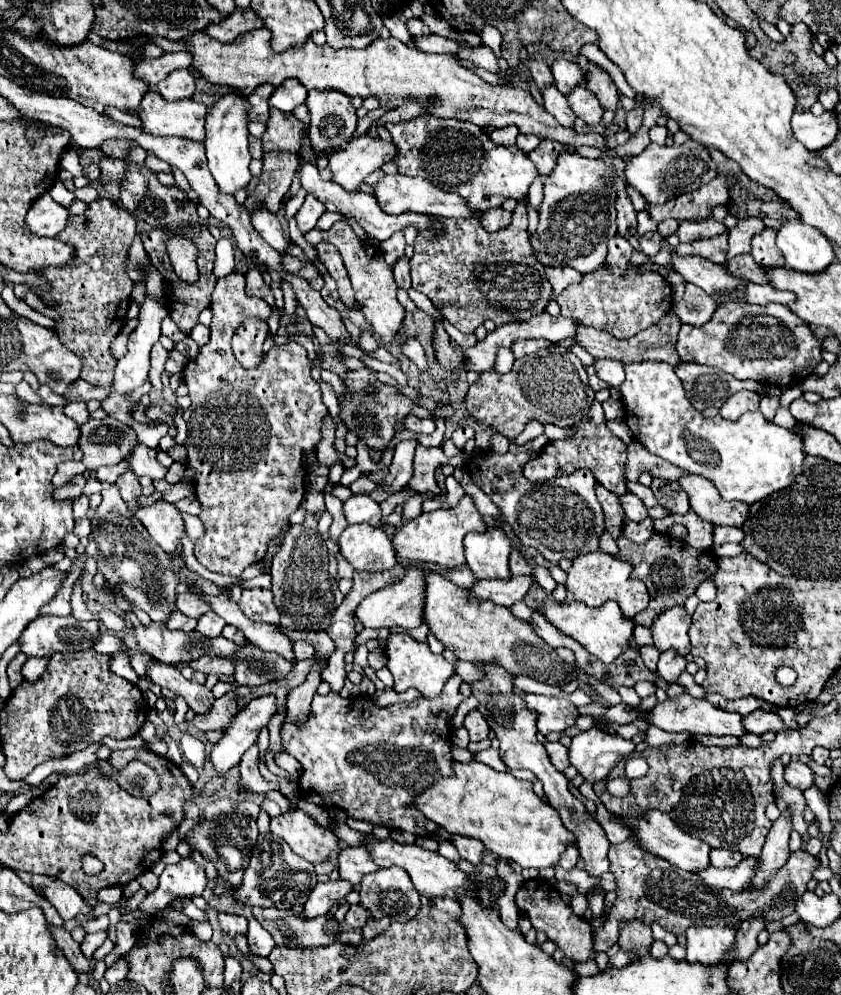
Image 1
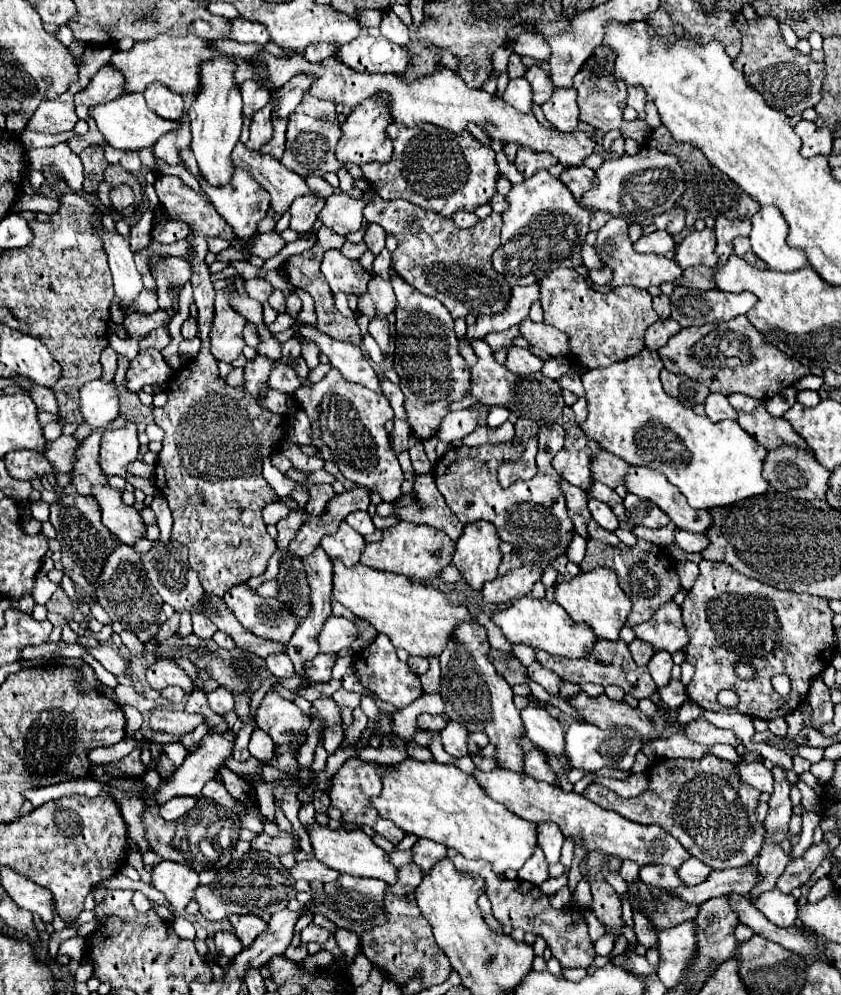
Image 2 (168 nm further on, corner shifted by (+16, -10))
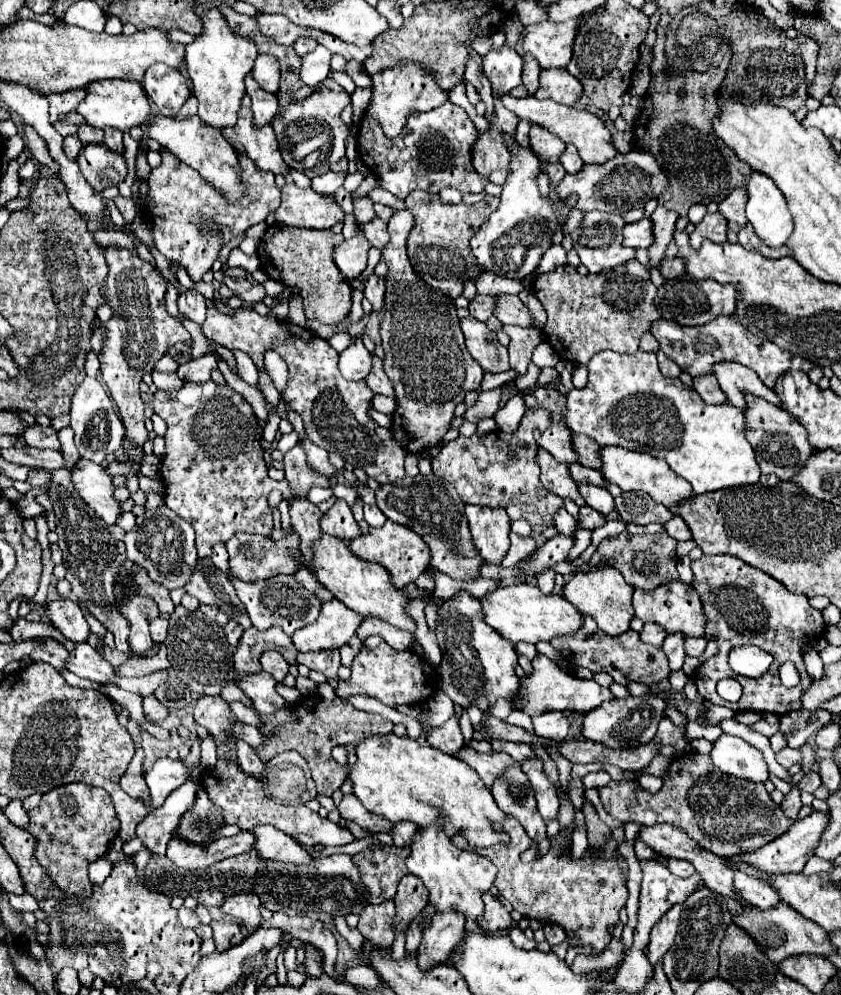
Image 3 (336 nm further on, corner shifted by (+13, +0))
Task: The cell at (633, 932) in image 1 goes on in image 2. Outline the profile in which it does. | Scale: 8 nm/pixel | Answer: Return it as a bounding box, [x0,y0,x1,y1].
[586,853,622,937]

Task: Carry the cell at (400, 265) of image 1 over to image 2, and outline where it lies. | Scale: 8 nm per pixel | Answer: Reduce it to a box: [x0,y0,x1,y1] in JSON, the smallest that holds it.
[374,249,392,281]

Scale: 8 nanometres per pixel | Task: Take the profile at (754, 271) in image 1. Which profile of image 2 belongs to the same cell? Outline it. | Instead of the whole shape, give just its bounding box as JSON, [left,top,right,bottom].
[676,267,716,291]

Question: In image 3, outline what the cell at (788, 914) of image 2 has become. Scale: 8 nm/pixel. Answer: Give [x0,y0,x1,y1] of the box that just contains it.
[733,871,779,909]

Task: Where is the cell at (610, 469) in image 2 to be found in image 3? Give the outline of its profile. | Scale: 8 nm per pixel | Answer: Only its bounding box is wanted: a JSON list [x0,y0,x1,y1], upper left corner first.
[573,435,601,469]

